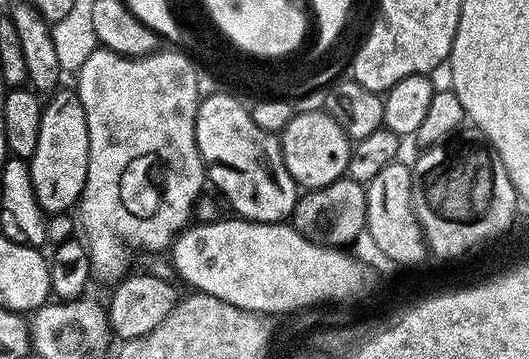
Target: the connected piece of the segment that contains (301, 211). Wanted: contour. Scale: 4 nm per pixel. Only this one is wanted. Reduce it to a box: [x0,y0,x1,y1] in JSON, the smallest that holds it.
[289,175,367,247]

